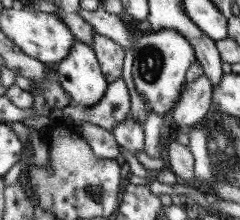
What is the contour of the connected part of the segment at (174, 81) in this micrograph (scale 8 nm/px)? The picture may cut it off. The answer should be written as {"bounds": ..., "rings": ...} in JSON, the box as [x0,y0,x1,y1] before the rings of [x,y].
{"bounds":[131,29,196,115],"rings":[[[161,29],[147,35],[135,36],[132,51],[131,76],[135,89],[144,102],[147,115],[149,113],[163,115],[174,107],[180,89],[186,83],[184,74],[196,59],[193,47],[176,30]]]}

